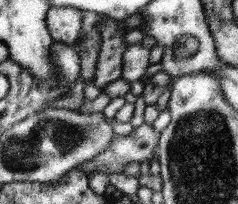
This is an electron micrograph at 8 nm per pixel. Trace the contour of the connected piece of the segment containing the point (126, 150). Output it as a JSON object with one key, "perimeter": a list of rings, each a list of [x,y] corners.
{"perimeter":[[[142,124],[135,128],[130,136],[117,134],[110,146],[96,154],[90,160],[78,165],[77,169],[84,173],[122,172],[131,161],[137,164],[151,162],[155,158],[156,146],[160,142],[160,133],[154,131],[152,124]]]}

